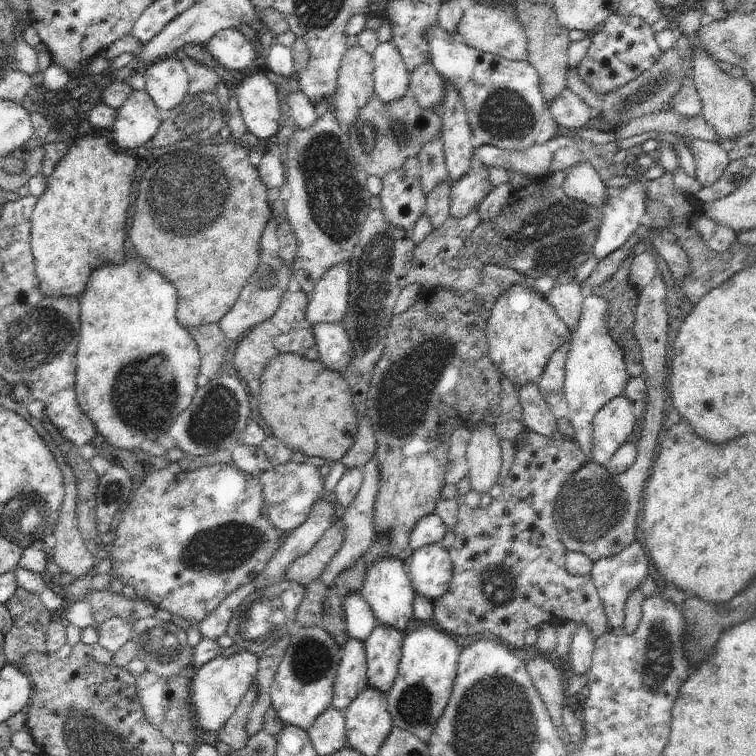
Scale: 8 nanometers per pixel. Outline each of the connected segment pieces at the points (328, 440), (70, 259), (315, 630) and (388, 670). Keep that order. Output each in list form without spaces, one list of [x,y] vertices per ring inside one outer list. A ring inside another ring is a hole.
[[[282,353],[264,368],[256,399],[260,415],[285,446],[293,452],[334,463],[341,460],[355,442],[360,417],[352,398],[350,386],[340,372],[298,354]]]
[[[93,131],[90,134],[86,134],[86,136],[81,136],[76,142],[69,143],[66,158],[62,158],[62,160],[54,166],[54,172],[47,177],[44,193],[38,197],[37,204],[32,212],[30,245],[35,265],[36,286],[44,296],[56,299],[62,298],[62,296],[76,296],[80,298],[80,296],[84,294],[82,290],[86,290],[86,286],[88,286],[90,274],[92,274],[98,266],[106,266],[108,262],[110,262],[110,264],[118,264],[118,262],[124,260],[124,250],[122,250],[122,248],[124,248],[122,242],[126,240],[126,232],[124,232],[126,224],[124,224],[124,222],[126,222],[126,210],[130,208],[130,200],[128,200],[128,198],[130,198],[130,188],[132,188],[132,174],[134,174],[138,162],[136,162],[132,156],[129,157],[129,155],[124,152],[114,151],[110,147],[112,142],[113,140],[110,138],[109,133]]]
[[[320,625],[295,628],[271,687],[271,706],[282,722],[306,732],[312,728],[316,718],[333,702],[333,685],[341,659],[342,649]]]
[[[377,625],[364,642],[367,686],[388,695],[402,657],[403,633],[394,626]]]

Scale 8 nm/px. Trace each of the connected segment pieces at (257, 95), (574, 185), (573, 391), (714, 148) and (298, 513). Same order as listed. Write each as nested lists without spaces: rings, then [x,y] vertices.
[[[265,73],[249,75],[240,79],[238,83],[234,83],[234,93],[238,97],[238,106],[240,114],[244,120],[244,125],[248,132],[252,133],[256,138],[270,138],[280,131],[280,112],[282,105],[282,92],[279,87],[279,81],[269,80]]]
[[[586,160],[572,167],[562,188],[568,197],[585,201],[595,208],[602,209],[608,198],[606,184],[600,180],[598,172]]]
[[[586,293],[578,326],[574,332],[571,332],[568,342],[570,350],[566,356],[563,391],[563,398],[566,399],[568,406],[566,418],[574,429],[574,441],[585,454],[591,452],[590,438],[594,416],[610,400],[620,397],[631,380],[624,362],[625,351],[608,334],[606,314],[608,314],[608,302],[604,298]]]
[[[694,139],[689,149],[696,161],[695,183],[700,182],[701,187],[716,184],[730,162],[728,147],[715,141]]]
[[[287,463],[272,466],[261,478],[266,516],[281,533],[297,530],[308,519],[312,506],[323,496],[324,480],[318,468],[309,463]]]

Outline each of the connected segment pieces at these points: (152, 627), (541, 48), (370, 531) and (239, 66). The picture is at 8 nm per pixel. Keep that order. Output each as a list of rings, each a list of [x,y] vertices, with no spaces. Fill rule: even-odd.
[[[155,617],[138,619],[132,623],[130,639],[136,644],[136,656],[146,664],[146,669],[162,677],[180,675],[184,668],[191,666],[194,649],[187,642],[187,632],[170,622]]]
[[[521,2],[515,3],[518,12],[518,20],[524,26],[526,38],[528,40],[527,61],[534,66],[539,76],[539,89],[544,96],[546,104],[550,106],[550,102],[554,100],[562,90],[567,87],[568,70],[568,48],[570,47],[570,32],[566,28],[562,28],[556,20],[556,10],[552,8],[549,2],[536,3]]]
[[[372,456],[369,462],[362,468],[363,470],[363,482],[360,486],[360,491],[356,494],[356,499],[341,513],[342,522],[344,522],[344,542],[342,542],[342,548],[333,560],[328,562],[328,566],[324,570],[322,577],[319,579],[326,584],[326,587],[334,586],[338,576],[352,568],[366,552],[368,552],[368,546],[374,542],[376,538],[376,530],[374,530],[374,502],[378,496],[378,490],[380,490],[381,483],[381,465],[376,456]]]
[[[231,27],[218,32],[208,42],[206,52],[235,75],[250,71],[253,61],[259,57],[252,42],[242,32]]]

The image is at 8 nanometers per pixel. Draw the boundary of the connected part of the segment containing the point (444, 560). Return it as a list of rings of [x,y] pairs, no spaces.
[[[442,541],[414,551],[407,570],[415,594],[430,598],[432,603],[450,588],[453,565]]]

